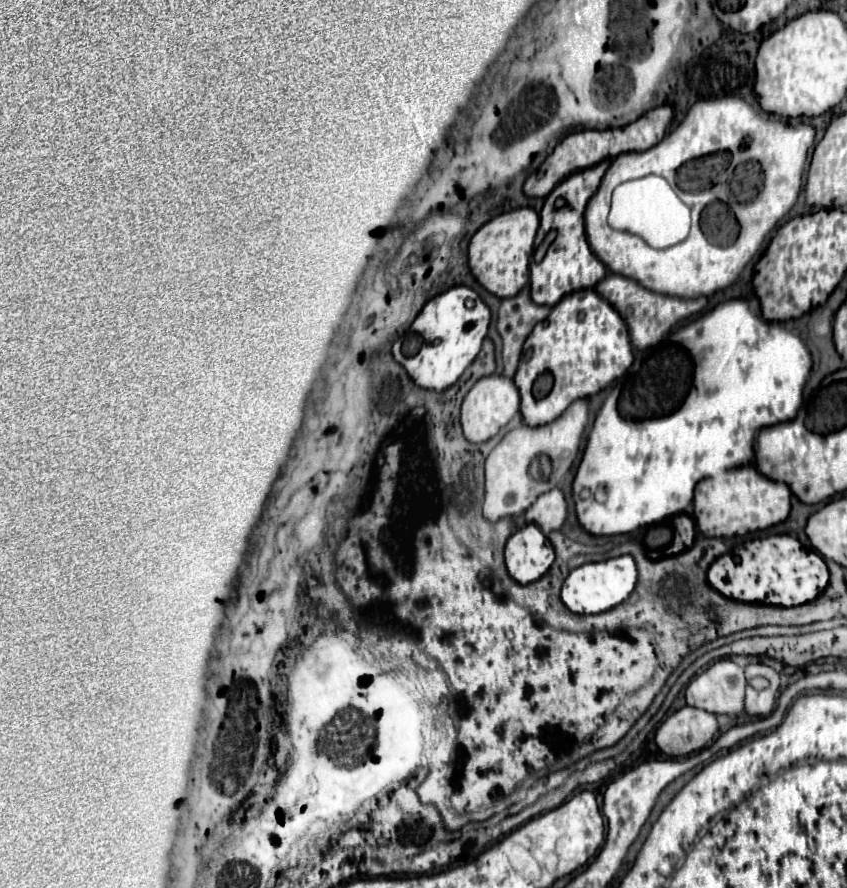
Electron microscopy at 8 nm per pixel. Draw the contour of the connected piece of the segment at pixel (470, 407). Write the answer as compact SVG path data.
M503 375L483 377L471 387L471 391L463 399L461 425L463 425L465 439L471 443L483 443L493 435L497 435L499 429L505 427L517 413L519 413L519 391L513 379L507 379Z

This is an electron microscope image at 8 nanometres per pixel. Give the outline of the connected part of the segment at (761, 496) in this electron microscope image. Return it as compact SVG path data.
M753 465L725 471L697 483L693 499L693 515L703 537L735 537L749 531L767 529L787 519L791 509L791 493L787 485L761 477Z

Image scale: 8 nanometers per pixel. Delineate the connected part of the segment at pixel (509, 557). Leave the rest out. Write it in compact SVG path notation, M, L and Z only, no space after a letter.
M525 525L515 531L505 545L505 565L517 583L541 579L555 559L549 539L537 525Z

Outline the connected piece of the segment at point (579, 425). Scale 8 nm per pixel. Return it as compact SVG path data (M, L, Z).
M581 399L569 405L569 409L549 425L521 425L503 437L485 461L485 519L495 523L501 517L519 517L541 493L559 485L577 457L587 415L587 401Z

